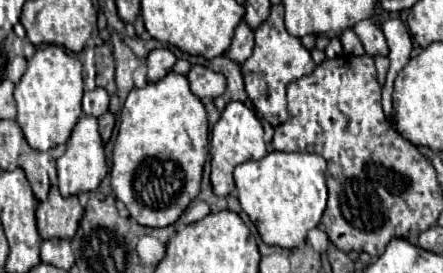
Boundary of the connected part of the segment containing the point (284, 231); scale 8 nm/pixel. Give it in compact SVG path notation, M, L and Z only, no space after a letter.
M271 152L257 162L245 162L235 168L241 208L265 244L293 250L307 242L307 232L321 222L327 204L325 170L325 158L309 152Z

